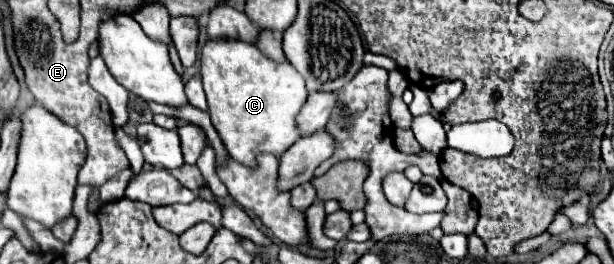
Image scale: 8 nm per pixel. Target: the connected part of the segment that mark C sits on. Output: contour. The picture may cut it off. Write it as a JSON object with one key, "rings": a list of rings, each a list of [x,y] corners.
{"rings":[[[220,38],[208,40],[202,46],[200,76],[212,124],[236,162],[256,166],[258,152],[280,156],[300,138],[294,118],[304,106],[308,92],[304,78],[300,78],[292,64],[264,58],[254,44]]]}

